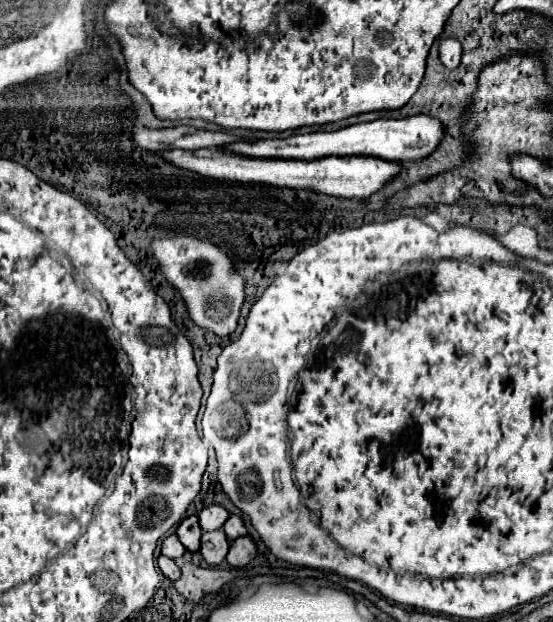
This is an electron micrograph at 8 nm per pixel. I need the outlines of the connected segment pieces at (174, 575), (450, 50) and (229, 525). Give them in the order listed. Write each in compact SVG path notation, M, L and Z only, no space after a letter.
M159 556L159 568L161 568L163 576L167 576L173 582L181 576L181 570L177 568L177 564L171 558L167 558L167 556Z
M443 38L439 42L439 60L445 68L453 70L461 64L461 54L463 54L463 46L459 46L459 42L455 38Z
M229 516L223 530L225 530L229 542L233 542L233 540L237 540L241 536L247 536L247 528L245 528L245 524L243 524L243 520L239 516Z

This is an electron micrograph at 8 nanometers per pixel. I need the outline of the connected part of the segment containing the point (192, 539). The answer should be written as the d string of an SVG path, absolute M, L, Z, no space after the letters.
M189 516L185 518L179 528L177 528L177 536L181 540L181 544L189 550L189 552L197 552L199 550L199 540L201 540L201 526L197 516Z

